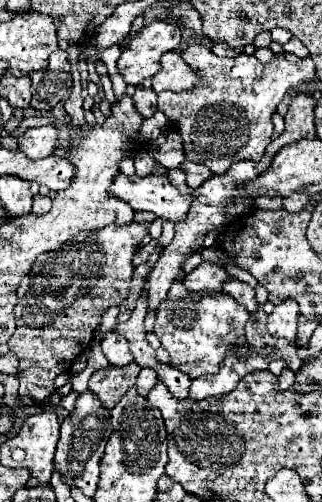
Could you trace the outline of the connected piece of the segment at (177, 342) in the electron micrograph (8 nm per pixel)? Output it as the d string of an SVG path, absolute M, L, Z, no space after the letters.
M181 282L171 286L167 300L159 306L155 316L155 336L171 356L171 366L189 374L191 378L215 374L227 354L229 346L243 342L243 328L249 312L223 292L191 294Z

